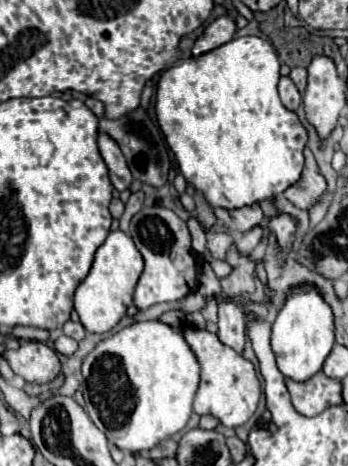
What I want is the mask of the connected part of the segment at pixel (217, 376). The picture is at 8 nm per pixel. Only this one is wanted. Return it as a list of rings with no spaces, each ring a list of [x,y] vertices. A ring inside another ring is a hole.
[[[186,327],[182,333],[184,339],[190,343],[190,347],[194,349],[202,367],[202,381],[194,399],[194,413],[198,415],[210,413],[218,417],[220,423],[226,427],[244,425],[254,415],[260,399],[260,383],[254,365],[242,355],[238,355],[234,349],[230,349],[228,345],[222,345],[220,339],[206,329],[200,331],[194,327]]]

